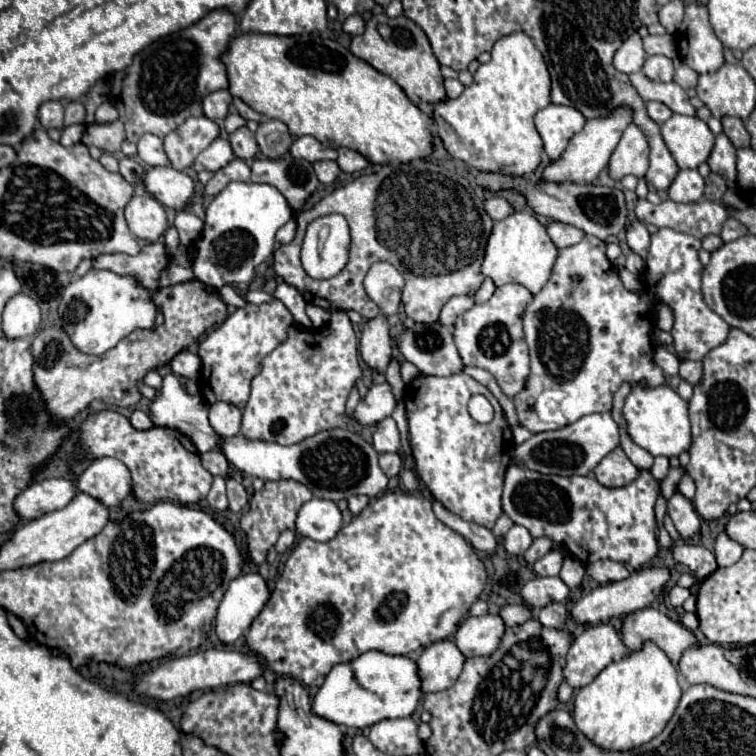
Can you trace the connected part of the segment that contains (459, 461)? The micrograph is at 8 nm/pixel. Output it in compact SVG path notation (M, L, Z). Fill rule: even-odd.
M419 375L405 387L403 403L409 417L409 443L415 469L431 495L453 515L493 527L501 515L503 477L513 455L513 435L499 401L469 375ZM473 393L481 393L493 403L495 417L491 423L477 423L469 415L467 403Z

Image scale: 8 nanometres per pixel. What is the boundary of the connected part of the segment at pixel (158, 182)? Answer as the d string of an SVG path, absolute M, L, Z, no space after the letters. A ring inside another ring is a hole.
M151 167L143 175L143 187L149 195L153 195L161 205L183 209L193 197L193 181L173 167Z

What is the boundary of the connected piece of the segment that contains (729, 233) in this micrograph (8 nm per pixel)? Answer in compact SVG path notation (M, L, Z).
M729 217L729 219L725 221L725 225L723 225L721 239L723 239L725 243L729 243L729 241L735 241L735 239L747 235L747 233L749 233L749 231L747 231L747 227L745 227L741 221L737 221L735 217Z

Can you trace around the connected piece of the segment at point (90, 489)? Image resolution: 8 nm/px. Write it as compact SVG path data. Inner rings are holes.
M103 457L93 461L77 479L77 489L95 497L99 503L103 503L105 507L117 507L129 493L131 493L131 473L127 471L127 467L113 457Z

